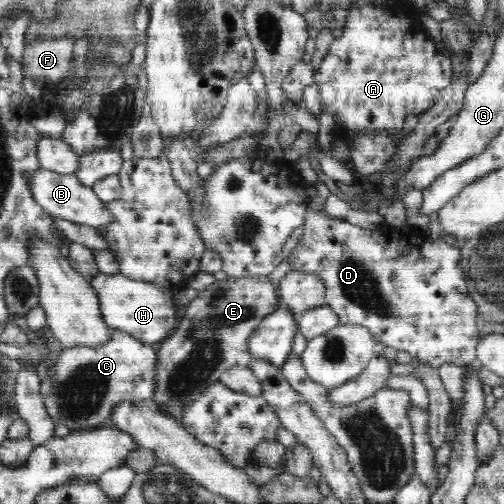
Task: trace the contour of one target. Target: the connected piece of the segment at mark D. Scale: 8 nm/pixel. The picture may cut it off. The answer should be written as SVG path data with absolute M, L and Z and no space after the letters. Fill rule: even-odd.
M311 207L308 208L304 225L304 234L298 242L298 246L292 249L290 254L290 269L291 271L304 271L318 275L322 281L324 281L325 292L325 305L330 306L333 312L338 316L340 324L353 324L366 327L372 335L374 342L381 342L384 346L392 346L397 350L404 350L409 352L417 362L420 364L428 364L433 368L440 368L442 364L456 364L465 369L471 364L476 363L476 345L479 341L478 331L478 306L476 302L469 296L467 284L464 282L464 270L461 265L461 248L456 246L450 246L444 242L442 236L438 240L431 240L425 235L423 228L415 228L405 224L403 227L395 229L389 226L386 222L374 230L366 228L359 228L342 217L334 217L326 213L323 210L314 210Z

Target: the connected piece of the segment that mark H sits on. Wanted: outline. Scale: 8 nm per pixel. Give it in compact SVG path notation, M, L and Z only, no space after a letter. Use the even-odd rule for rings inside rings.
M103 273L89 278L89 283L98 294L102 319L118 331L127 332L140 342L159 344L177 327L181 312L175 304L173 290L159 288L158 285L144 280L131 280L122 274Z

